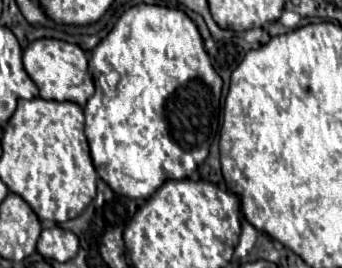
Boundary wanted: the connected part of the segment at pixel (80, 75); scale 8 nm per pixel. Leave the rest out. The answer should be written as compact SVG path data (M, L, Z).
M35 40L23 52L23 66L31 80L37 84L39 94L43 100L57 100L57 102L75 102L85 106L85 102L93 96L95 86L91 74L87 70L87 56L77 44L67 44L61 40Z

